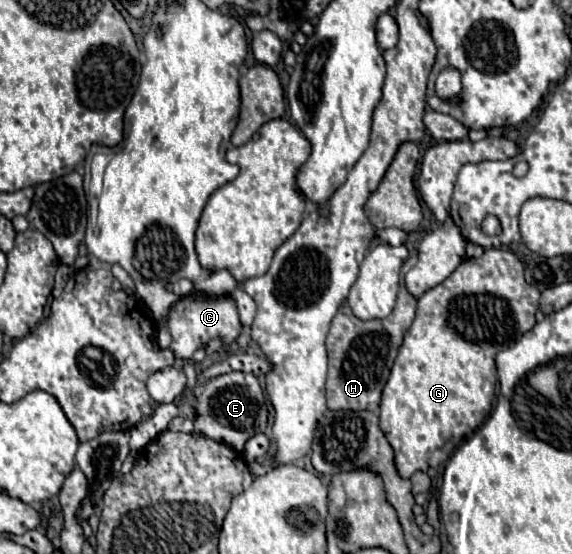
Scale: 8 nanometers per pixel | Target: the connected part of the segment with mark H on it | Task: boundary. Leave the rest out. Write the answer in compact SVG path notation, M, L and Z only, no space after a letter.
M409 257L401 267L401 285L399 299L393 313L385 319L361 321L357 319L349 305L341 305L333 317L329 335L327 335L327 355L329 355L329 375L327 375L327 405L333 411L375 411L381 401L381 391L387 383L389 371L401 347L405 331L415 319L417 299L409 295L405 287L405 273L417 263L417 257Z

